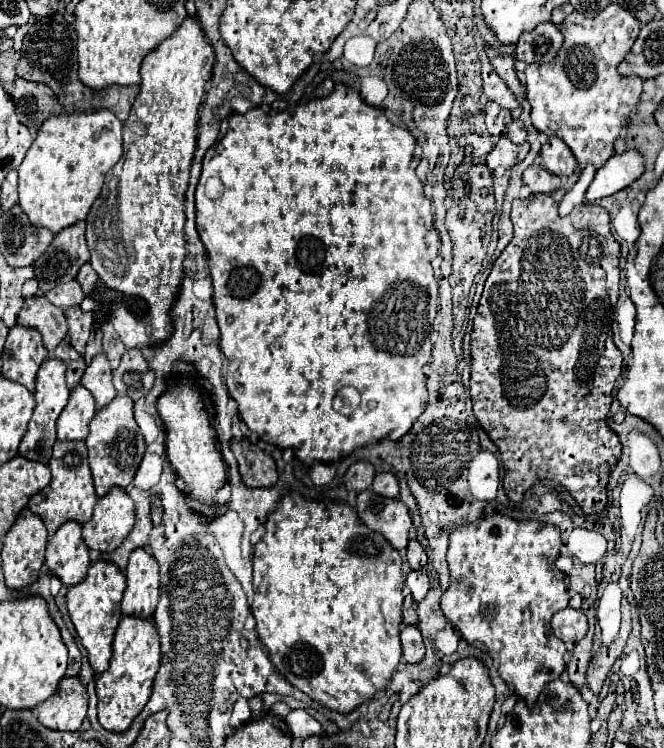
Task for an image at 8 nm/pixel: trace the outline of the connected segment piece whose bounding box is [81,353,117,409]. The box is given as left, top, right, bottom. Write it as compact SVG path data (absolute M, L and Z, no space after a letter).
M103 353L93 357L91 365L85 369L81 385L93 393L97 409L103 409L107 403L111 403L117 397L115 387L111 383L111 367Z

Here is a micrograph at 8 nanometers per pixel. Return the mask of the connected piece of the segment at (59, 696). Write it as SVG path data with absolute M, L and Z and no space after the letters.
M65 677L59 687L55 689L55 693L43 701L37 709L37 719L47 727L47 729L53 729L53 731L79 731L85 715L87 715L87 691L85 687L79 683L77 677Z

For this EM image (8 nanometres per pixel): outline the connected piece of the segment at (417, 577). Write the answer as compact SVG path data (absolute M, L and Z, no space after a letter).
M409 571L405 583L411 589L411 595L413 595L415 603L419 603L429 591L429 579L427 579L427 575L423 571Z

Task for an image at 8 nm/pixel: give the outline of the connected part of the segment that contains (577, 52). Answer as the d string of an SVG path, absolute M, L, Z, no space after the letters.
M611 3L611 5L607 5L601 13L597 13L595 17L585 17L585 15L579 13L579 11L573 11L571 15L565 17L565 21L559 25L559 29L561 29L565 41L563 41L563 45L561 45L557 57L555 57L551 63L543 63L543 65L527 65L527 69L525 69L525 81L527 81L525 87L527 87L527 101L531 103L531 121L533 121L533 125L535 125L537 131L541 131L541 133L545 133L545 135L549 135L549 137L555 135L555 137L563 139L563 141L571 147L571 151L573 151L573 155L575 155L579 167L585 167L585 165L601 167L601 165L605 163L605 159L611 157L615 139L625 131L623 121L631 117L631 113L637 109L637 103L639 103L639 95L641 95L641 79L639 79L637 75L619 75L619 71L617 71L617 65L623 61L623 57L625 57L627 51L633 47L633 41L635 41L637 35L639 35L639 21L637 21L629 11L625 11L621 5Z

